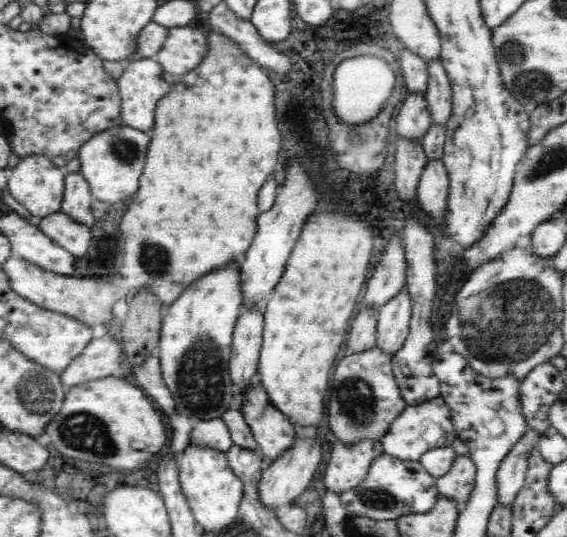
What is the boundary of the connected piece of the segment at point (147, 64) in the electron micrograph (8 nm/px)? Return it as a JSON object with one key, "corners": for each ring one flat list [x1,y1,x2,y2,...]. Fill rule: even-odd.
{"corners":[[143,58,124,64,123,74,116,81,121,98,120,119,122,119,122,125,150,133,154,124,158,100,169,94,172,89,172,82,169,78,164,78,164,75,166,72,162,69,162,65,152,59]]}

